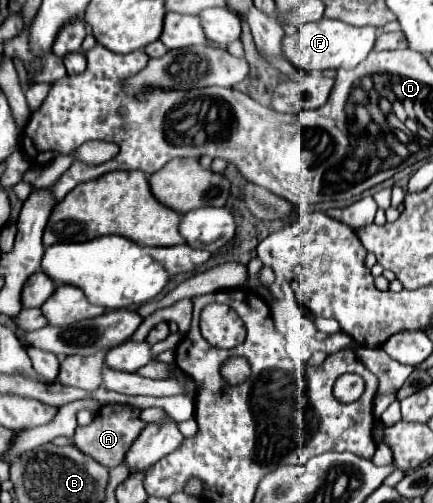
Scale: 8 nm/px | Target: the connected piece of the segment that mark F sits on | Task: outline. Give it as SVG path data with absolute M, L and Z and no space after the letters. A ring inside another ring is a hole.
M322 18L318 22L308 22L300 26L298 34L284 36L284 54L286 58L300 70L322 72L322 70L338 70L338 68L354 68L358 66L374 48L378 28L374 26L350 26L340 20Z

